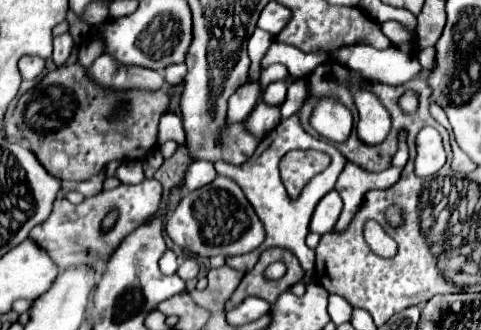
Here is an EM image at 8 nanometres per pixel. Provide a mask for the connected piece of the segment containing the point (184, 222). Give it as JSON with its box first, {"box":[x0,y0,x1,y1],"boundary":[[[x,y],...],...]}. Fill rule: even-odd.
{"box":[166,176,264,258],"boundary":[[[216,176],[212,184],[204,186],[202,190],[198,188],[186,194],[178,202],[176,210],[170,214],[166,230],[174,240],[174,244],[206,258],[216,254],[222,256],[246,254],[264,242],[264,228],[254,208],[242,194],[240,186],[226,176]]]}

